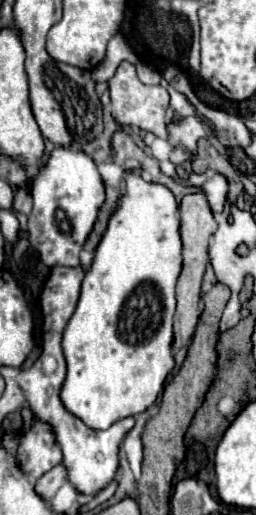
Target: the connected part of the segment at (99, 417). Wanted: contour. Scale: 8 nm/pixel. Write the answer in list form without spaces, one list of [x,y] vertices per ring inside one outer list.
[[[136,170],[128,174],[126,194],[96,248],[78,308],[62,338],[68,374],[60,400],[72,416],[96,430],[152,406],[174,368],[174,288],[182,270],[178,204],[166,186],[144,182]]]

